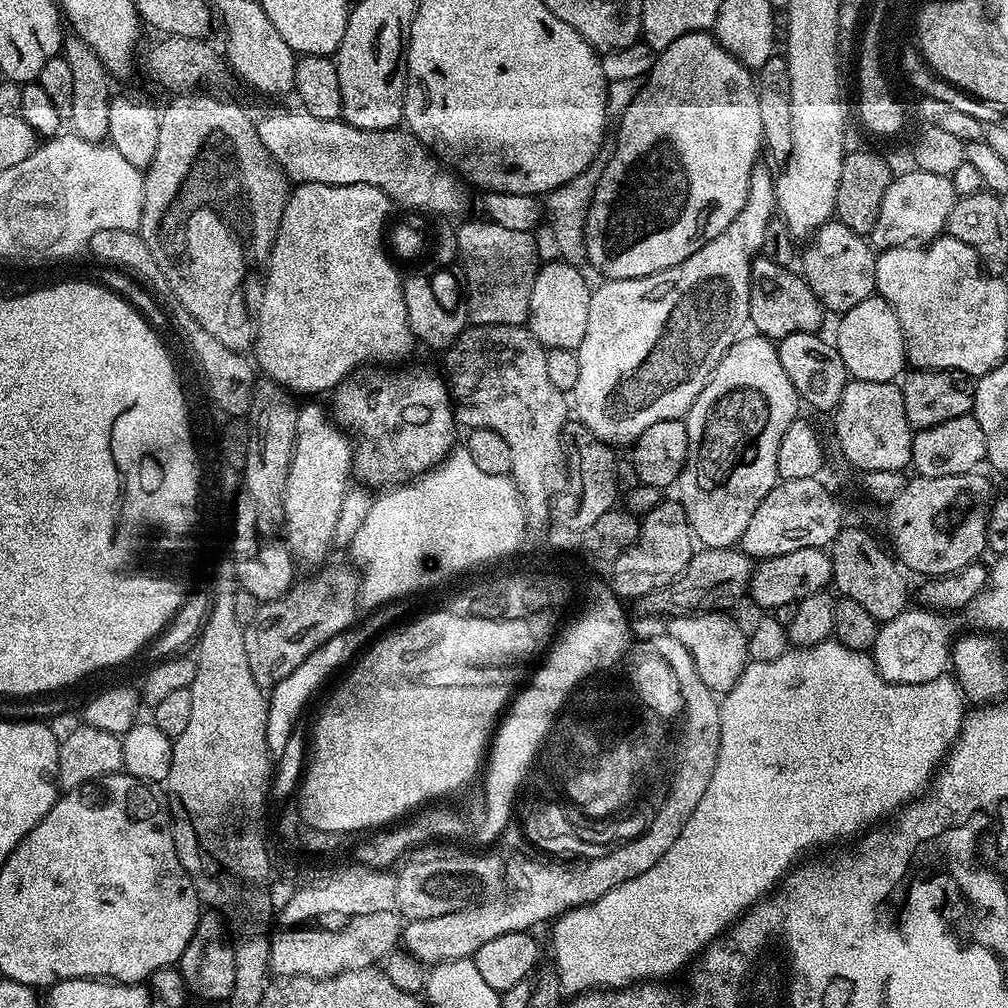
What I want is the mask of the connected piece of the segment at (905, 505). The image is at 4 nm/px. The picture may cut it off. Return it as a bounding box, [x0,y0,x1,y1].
[887,471,994,578]

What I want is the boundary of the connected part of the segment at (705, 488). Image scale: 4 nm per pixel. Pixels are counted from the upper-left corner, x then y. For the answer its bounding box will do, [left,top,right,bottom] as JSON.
[678,334,802,549]

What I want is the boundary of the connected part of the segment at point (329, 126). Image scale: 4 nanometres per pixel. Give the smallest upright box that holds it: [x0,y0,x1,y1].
[256,110,468,218]

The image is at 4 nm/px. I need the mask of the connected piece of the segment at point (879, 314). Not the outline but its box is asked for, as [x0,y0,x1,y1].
[834,294,905,382]

